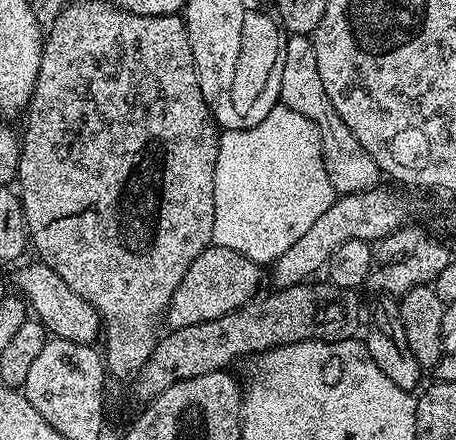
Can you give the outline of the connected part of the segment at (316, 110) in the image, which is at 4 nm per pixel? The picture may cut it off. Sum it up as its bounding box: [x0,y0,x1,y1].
[279,34,381,195]

